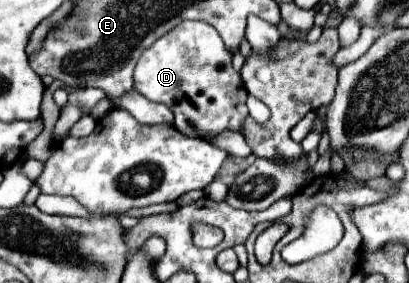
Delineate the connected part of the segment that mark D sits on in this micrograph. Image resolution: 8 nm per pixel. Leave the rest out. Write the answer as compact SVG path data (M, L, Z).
M182 21L162 39L158 39L150 49L146 49L146 53L142 53L142 57L138 59L134 71L134 89L150 101L168 105L174 113L174 127L186 137L208 139L220 135L226 129L242 131L242 125L248 117L248 91L242 83L242 77L238 71L234 71L232 55L226 53L226 45L222 45L218 31L206 21Z

